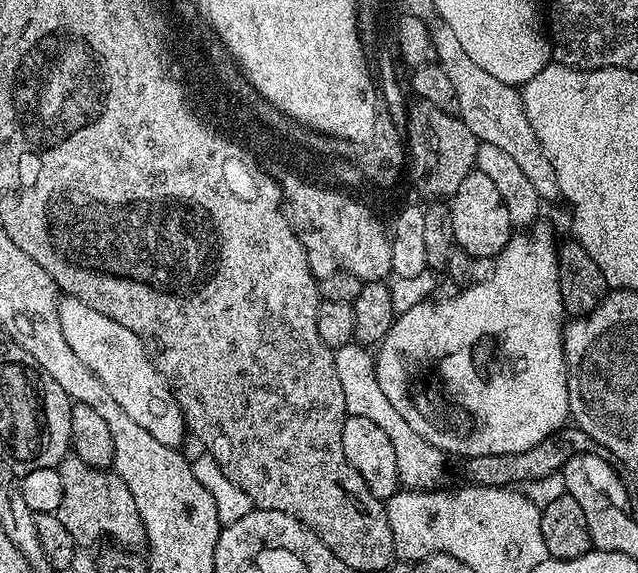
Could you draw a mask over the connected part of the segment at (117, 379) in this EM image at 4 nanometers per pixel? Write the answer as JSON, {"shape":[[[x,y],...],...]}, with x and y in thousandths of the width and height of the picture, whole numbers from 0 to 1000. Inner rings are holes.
{"shape":[[[103,515],[92,524],[94,578],[100,578],[100,592],[107,592],[107,606],[169,675],[169,689],[188,703],[194,724],[208,731],[218,745],[226,745],[238,766],[249,773],[284,778],[284,770],[295,763],[292,733],[285,712],[273,695],[273,686],[262,672],[254,653],[235,627],[235,618],[223,604],[223,593],[201,571],[182,564],[182,557],[169,557],[169,550],[157,550],[157,543],[144,543],[138,529],[125,529],[125,522]]]}

